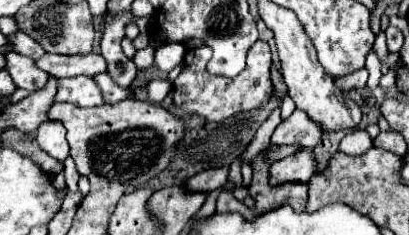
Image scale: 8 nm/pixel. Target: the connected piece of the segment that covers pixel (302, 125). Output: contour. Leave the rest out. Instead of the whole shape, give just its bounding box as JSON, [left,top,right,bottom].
[272,109,324,149]

